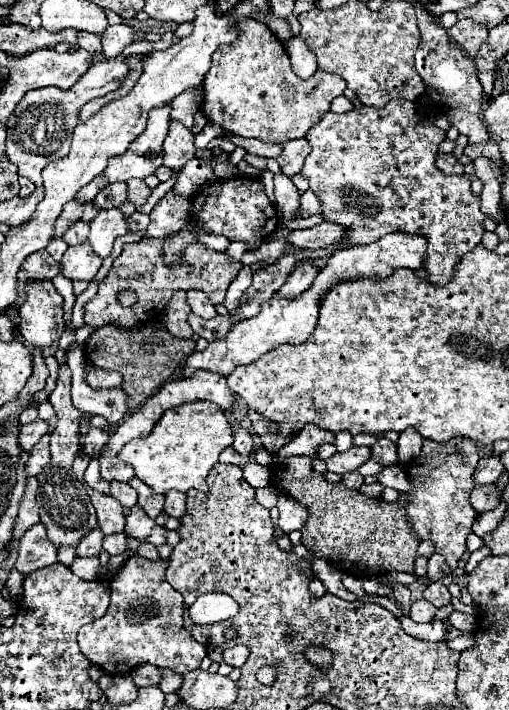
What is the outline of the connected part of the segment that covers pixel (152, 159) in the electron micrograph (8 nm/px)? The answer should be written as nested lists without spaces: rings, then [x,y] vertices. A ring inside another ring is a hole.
[[[169,106],[153,108],[145,132],[139,134],[135,142],[131,142],[125,154],[109,158],[107,170],[103,172],[109,184],[121,180],[127,182],[131,178],[147,178],[161,166],[163,162],[161,144],[169,130],[169,112],[171,112]]]

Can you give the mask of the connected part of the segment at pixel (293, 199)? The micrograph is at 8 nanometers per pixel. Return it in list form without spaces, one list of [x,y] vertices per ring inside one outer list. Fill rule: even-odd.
[[[285,174],[275,176],[275,200],[277,200],[277,210],[283,220],[295,220],[299,218],[299,190],[287,178]]]

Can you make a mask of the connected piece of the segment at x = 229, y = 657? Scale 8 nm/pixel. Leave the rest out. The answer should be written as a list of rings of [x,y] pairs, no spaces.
[[[237,644],[237,646],[233,646],[233,648],[225,648],[225,650],[223,650],[223,662],[231,664],[231,666],[235,666],[235,668],[241,668],[241,666],[245,664],[245,660],[247,660],[247,654],[249,654],[247,646]]]

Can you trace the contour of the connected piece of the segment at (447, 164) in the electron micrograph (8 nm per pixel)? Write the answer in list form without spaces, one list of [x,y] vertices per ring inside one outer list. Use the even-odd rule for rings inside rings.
[[[439,154],[439,170],[443,174],[463,174],[463,164],[453,154]]]

